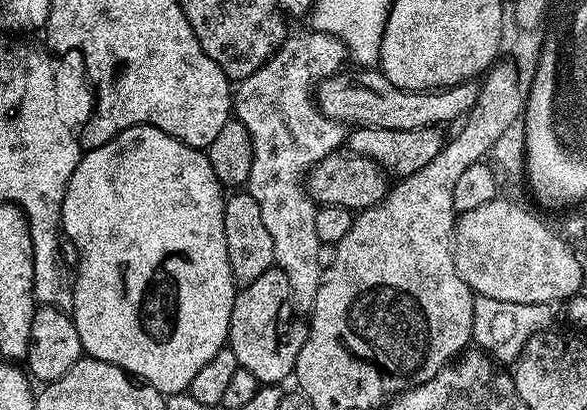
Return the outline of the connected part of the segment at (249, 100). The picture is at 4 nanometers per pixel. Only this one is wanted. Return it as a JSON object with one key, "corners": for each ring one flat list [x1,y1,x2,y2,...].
{"corners":[[307,28,304,34,292,33,281,45,275,49,273,56,267,60,248,78,238,79,233,90,233,114,251,137,253,144,253,164,249,168,249,176,245,187,246,193,261,204,261,216,269,237,273,240,275,266,289,276,291,301,299,312,310,311,315,303,321,269,317,264,317,228,313,225,317,203,307,193,304,182,307,171,321,161,325,156,336,153,345,142,345,126,342,122,335,122,326,118,319,111,319,104,315,101,315,87,323,79,340,73,344,69,343,61,348,61,349,55,345,44,331,34,326,34,314,28]]}

